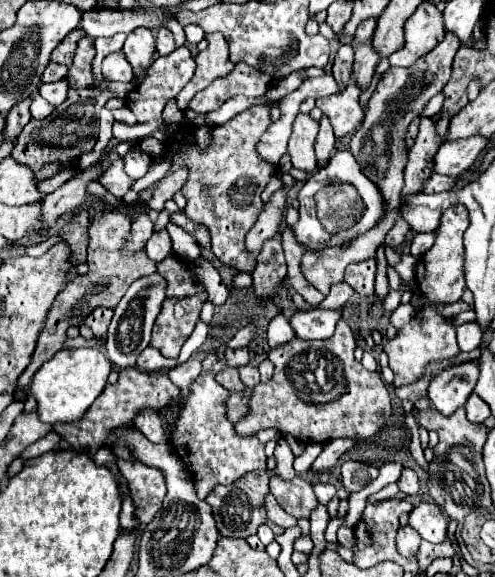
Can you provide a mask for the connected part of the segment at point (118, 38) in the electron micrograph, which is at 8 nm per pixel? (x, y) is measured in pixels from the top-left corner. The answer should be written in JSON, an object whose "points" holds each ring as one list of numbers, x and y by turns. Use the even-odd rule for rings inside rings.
{"points":[[118,33,114,37,108,37,108,39,96,39,94,41,94,47,96,47,96,57,94,57,94,65,92,65,92,71,100,71,100,63,106,55,110,53,116,53,116,51,122,51,122,45,124,45,124,39,126,39,126,33]]}

